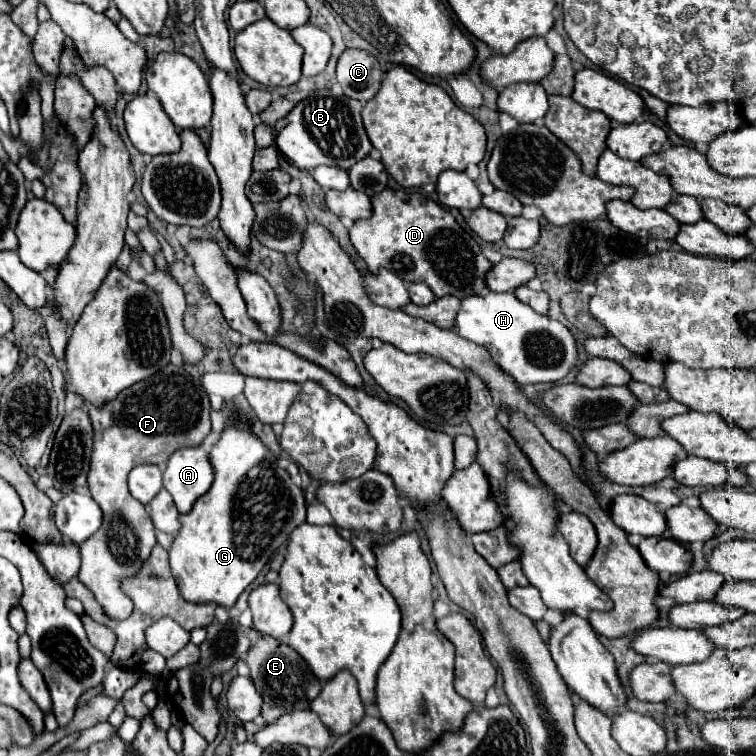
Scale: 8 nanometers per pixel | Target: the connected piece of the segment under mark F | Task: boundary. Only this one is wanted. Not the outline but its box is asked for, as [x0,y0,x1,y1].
[78,364,210,618]

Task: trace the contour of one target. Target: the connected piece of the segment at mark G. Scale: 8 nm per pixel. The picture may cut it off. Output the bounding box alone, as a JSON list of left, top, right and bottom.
[170,428,306,608]

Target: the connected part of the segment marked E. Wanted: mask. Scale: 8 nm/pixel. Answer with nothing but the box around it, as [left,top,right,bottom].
[246,636,322,724]

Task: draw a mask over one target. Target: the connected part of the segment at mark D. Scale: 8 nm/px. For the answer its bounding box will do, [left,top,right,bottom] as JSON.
[350,188,492,300]

